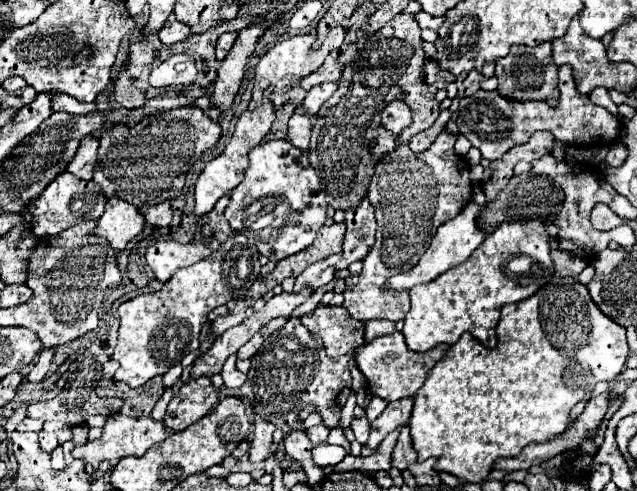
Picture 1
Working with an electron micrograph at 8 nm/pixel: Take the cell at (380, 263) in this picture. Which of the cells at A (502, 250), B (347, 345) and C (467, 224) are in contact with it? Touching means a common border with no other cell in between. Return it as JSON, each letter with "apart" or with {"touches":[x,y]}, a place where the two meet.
{"A":{"touches":[410,305]},"B":{"touches":[351,315]},"C":{"touches":[422,254]}}

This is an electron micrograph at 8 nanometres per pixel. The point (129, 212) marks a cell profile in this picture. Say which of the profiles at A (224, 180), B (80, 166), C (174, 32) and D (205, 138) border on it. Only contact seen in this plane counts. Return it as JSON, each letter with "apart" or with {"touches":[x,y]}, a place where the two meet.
{"A":"apart","B":"apart","C":"apart","D":{"touches":[125,200]}}

